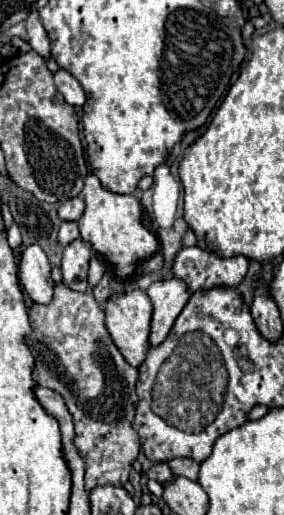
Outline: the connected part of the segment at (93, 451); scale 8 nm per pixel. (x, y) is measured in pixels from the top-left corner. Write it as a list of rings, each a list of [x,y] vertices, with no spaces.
[[[54,285],[54,301],[50,305],[34,305],[30,309],[32,333],[26,337],[34,357],[36,357],[36,381],[42,387],[58,391],[72,413],[76,437],[74,445],[86,463],[86,489],[92,491],[100,485],[124,485],[128,481],[134,459],[138,457],[140,443],[132,429],[136,411],[136,379],[138,369],[128,365],[122,353],[116,349],[112,337],[104,327],[104,311],[92,297],[92,293],[76,293],[66,285]]]

